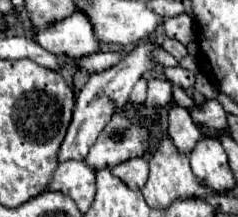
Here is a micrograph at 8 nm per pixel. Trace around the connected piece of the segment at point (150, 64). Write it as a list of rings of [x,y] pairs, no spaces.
[[[141,43],[131,53],[125,55],[123,63],[119,63],[119,65],[103,71],[103,73],[95,73],[95,75],[89,77],[87,85],[81,89],[81,93],[77,97],[71,125],[69,125],[67,135],[65,135],[63,143],[61,143],[59,161],[69,161],[69,159],[83,161],[85,159],[87,151],[91,149],[91,143],[95,143],[97,135],[103,131],[107,121],[117,111],[123,111],[123,107],[127,105],[133,85],[143,77],[143,73],[147,73],[147,71],[157,67],[157,61],[153,59],[153,49],[155,47],[157,47],[157,43]]]

